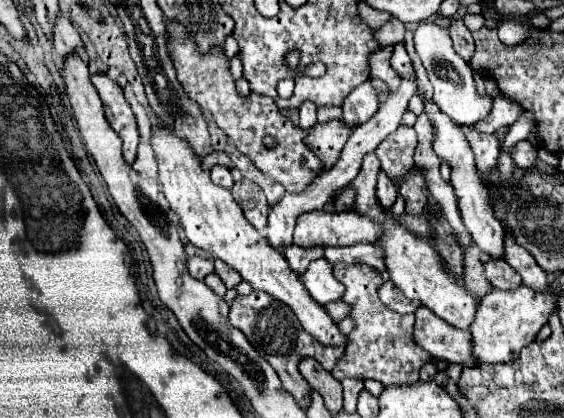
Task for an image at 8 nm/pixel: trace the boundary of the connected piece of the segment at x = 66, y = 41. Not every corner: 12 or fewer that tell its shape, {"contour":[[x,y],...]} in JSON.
{"contour":[[68,18],[54,28],[54,56],[82,52],[84,42]]}

